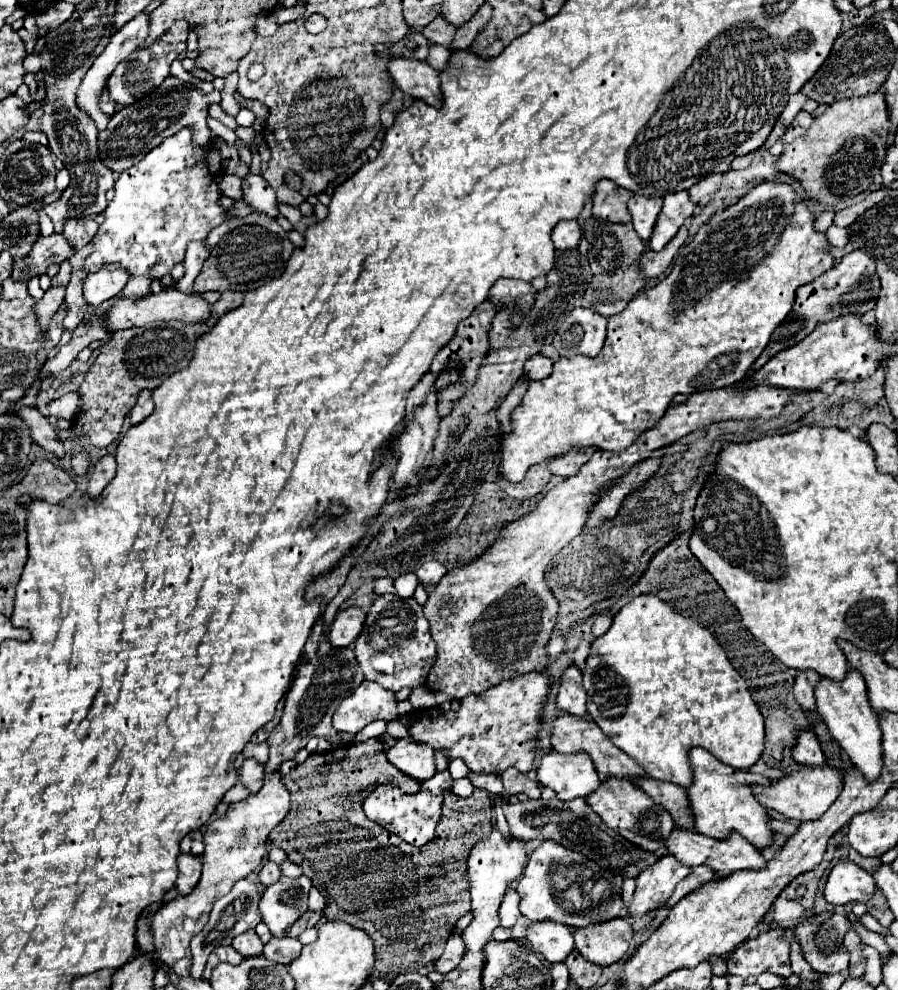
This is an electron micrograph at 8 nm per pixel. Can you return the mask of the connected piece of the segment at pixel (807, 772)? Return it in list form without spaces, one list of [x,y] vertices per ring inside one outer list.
[[[802,765],[796,771],[790,771],[784,777],[770,781],[768,785],[752,785],[752,791],[756,799],[768,809],[774,809],[796,821],[806,821],[806,819],[814,821],[822,817],[826,809],[834,803],[834,799],[840,795],[840,789],[842,789],[840,785],[842,785],[842,775],[838,769]]]

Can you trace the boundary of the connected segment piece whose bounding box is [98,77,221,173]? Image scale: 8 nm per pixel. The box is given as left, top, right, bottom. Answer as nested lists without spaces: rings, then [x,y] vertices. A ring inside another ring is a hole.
[[[168,77],[154,93],[148,93],[144,99],[138,99],[136,103],[124,107],[112,115],[108,127],[104,131],[100,131],[100,135],[98,135],[100,159],[112,171],[122,173],[124,169],[128,169],[128,167],[136,165],[140,159],[144,159],[144,155],[148,151],[152,151],[156,145],[160,145],[166,137],[174,135],[176,131],[180,131],[188,125],[194,129],[194,143],[206,145],[212,137],[212,133],[206,125],[208,105],[220,102],[221,95],[218,91],[202,93],[192,83],[182,83],[176,77]]]

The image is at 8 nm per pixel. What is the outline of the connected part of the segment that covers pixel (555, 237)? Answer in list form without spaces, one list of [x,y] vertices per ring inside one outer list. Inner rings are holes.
[[[560,221],[552,231],[552,241],[556,249],[576,249],[580,243],[582,231],[576,221]]]

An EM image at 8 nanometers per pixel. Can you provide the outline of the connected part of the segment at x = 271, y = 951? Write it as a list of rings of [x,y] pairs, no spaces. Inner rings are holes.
[[[272,937],[266,945],[264,945],[264,957],[274,961],[274,963],[282,963],[288,965],[292,959],[296,959],[300,955],[302,943],[298,939],[290,939],[290,937]]]

